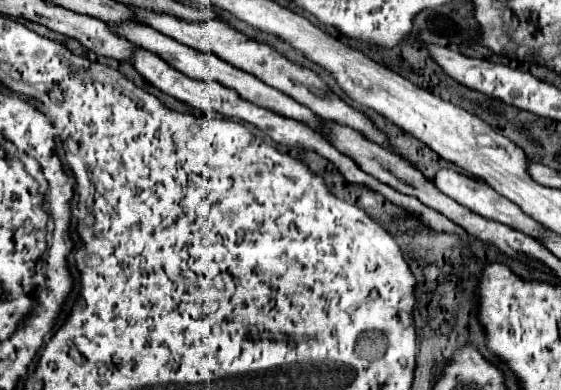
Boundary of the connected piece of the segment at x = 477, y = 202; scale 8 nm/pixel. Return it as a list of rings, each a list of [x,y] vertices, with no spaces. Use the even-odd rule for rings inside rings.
[[[440,169],[436,171],[434,177],[434,185],[448,197],[452,197],[454,201],[458,201],[460,205],[468,207],[470,211],[482,215],[482,217],[492,217],[494,221],[500,221],[504,225],[512,225],[512,229],[520,229],[522,233],[528,233],[530,237],[536,237],[536,233],[540,231],[540,225],[536,221],[532,221],[532,217],[528,217],[526,213],[520,213],[520,207],[512,205],[512,201],[500,197],[490,185],[486,185],[484,181],[476,181],[464,173],[452,171],[452,169]]]

